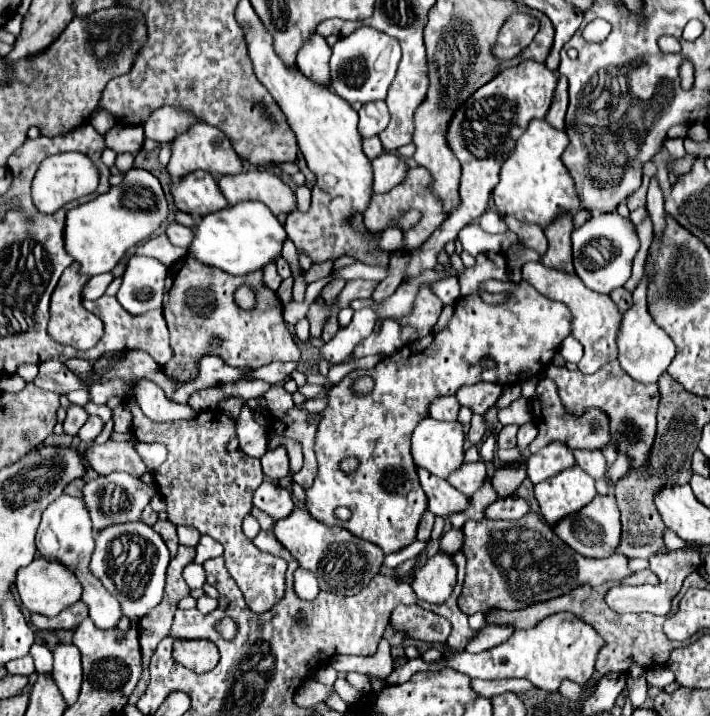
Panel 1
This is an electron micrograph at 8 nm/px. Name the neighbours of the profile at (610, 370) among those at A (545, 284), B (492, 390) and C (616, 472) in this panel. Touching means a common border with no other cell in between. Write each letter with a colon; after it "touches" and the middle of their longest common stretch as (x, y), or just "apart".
A: touches (597, 370)
B: apart
C: touches (628, 456)

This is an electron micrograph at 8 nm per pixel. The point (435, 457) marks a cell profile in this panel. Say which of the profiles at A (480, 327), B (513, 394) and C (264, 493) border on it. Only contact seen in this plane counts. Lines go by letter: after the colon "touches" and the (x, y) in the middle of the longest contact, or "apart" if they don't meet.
A: touches (410, 442)
B: apart
C: apart

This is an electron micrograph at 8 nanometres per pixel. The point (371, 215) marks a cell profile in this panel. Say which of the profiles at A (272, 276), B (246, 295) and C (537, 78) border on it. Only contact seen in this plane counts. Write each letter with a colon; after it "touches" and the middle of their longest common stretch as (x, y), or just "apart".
A: apart
B: apart
C: touches (433, 232)

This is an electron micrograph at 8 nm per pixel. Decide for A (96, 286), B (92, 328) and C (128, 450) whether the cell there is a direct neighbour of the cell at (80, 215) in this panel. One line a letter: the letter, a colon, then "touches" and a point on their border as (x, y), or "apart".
A: touches (100, 273)
B: touches (80, 269)
C: apart

